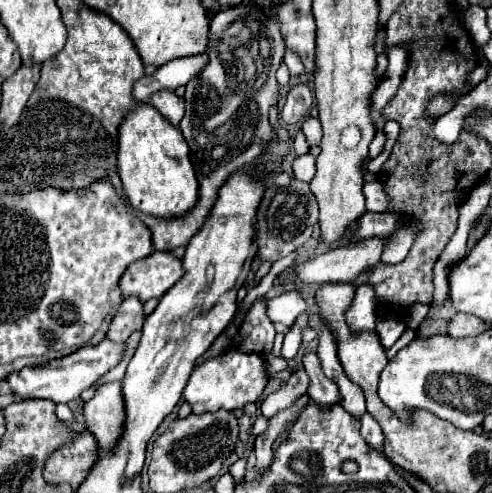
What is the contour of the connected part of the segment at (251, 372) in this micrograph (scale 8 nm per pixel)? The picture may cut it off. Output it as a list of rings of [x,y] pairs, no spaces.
[[[232,348],[216,358],[206,360],[204,364],[196,366],[190,374],[190,380],[188,380],[182,396],[190,404],[194,414],[218,412],[220,408],[236,410],[236,408],[244,408],[246,402],[260,402],[266,384],[268,384],[268,372],[266,372],[264,356],[250,354],[240,348]]]

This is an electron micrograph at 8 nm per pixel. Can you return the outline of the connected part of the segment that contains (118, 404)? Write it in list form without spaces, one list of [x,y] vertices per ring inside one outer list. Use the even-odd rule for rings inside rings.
[[[108,382],[100,386],[90,398],[82,414],[86,418],[86,428],[94,434],[100,448],[112,448],[122,434],[124,422],[124,400],[122,400],[122,384]]]

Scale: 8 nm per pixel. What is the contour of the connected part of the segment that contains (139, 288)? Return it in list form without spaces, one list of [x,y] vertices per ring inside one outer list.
[[[154,252],[144,260],[128,266],[124,276],[120,278],[120,288],[124,296],[138,296],[142,302],[150,298],[160,298],[166,294],[182,276],[184,276],[182,260],[172,252]]]

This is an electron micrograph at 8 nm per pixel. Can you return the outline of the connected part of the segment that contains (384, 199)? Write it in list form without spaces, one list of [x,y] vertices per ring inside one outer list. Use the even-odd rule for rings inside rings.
[[[378,180],[364,184],[364,196],[366,196],[366,210],[368,212],[384,212],[388,206],[388,196],[384,194],[384,188]]]

